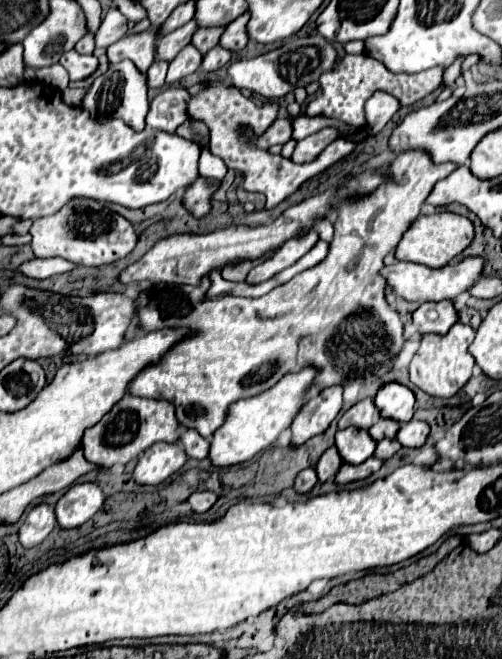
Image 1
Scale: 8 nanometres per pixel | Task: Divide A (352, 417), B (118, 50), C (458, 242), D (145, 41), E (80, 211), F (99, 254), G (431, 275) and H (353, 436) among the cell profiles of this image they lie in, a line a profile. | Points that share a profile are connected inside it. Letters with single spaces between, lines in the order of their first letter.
A
B D
C
E F
G
H

